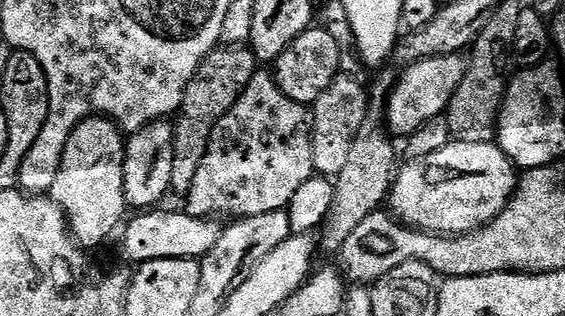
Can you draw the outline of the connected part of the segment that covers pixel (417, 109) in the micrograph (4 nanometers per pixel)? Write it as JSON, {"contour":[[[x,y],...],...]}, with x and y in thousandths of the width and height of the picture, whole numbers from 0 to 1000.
{"contour":[[[816,171],[765,177],[715,218],[697,263],[685,320],[685,389],[690,421],[703,437],[720,437],[735,411],[742,411],[749,386],[763,386],[763,373],[782,364],[793,345],[812,259],[819,259],[825,199],[825,180]]]}

